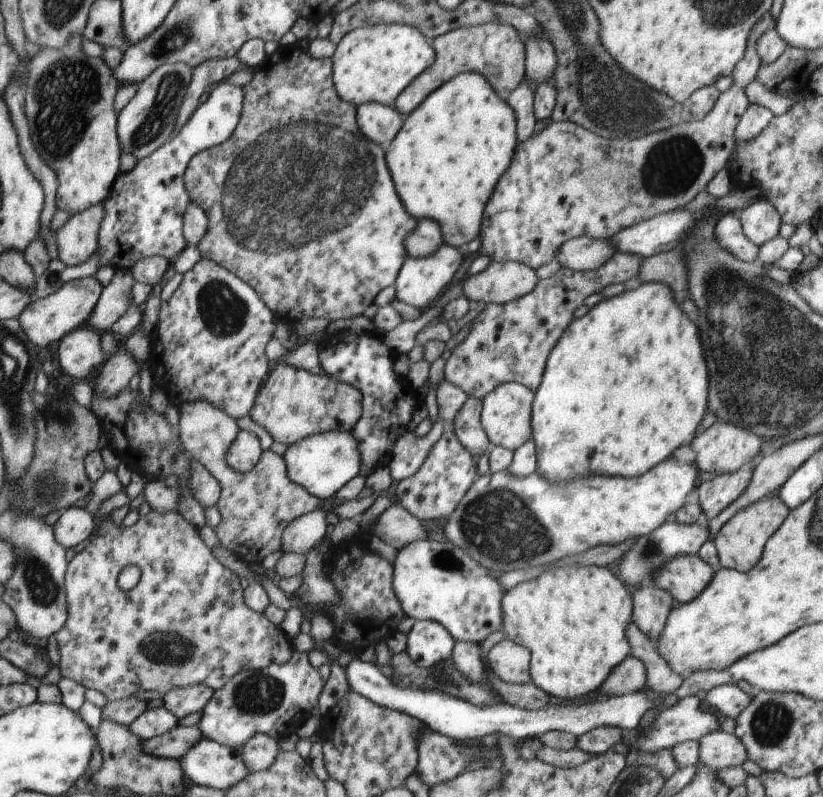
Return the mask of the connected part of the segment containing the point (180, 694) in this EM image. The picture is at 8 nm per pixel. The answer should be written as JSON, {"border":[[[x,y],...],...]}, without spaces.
{"border":[[[204,684],[173,688],[163,698],[164,707],[168,708],[176,718],[186,718],[192,713],[200,712],[211,702],[215,691]]]}

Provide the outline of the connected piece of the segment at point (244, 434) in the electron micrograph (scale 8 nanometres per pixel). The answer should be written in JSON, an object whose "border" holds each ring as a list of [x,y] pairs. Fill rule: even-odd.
{"border":[[[240,430],[239,436],[227,451],[227,460],[236,472],[250,474],[256,462],[262,458],[262,448],[254,432]]]}

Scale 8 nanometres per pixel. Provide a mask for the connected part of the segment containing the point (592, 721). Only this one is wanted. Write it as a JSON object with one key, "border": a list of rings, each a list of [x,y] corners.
{"border":[[[355,656],[347,666],[342,667],[342,670],[346,672],[346,680],[348,680],[351,691],[361,694],[374,704],[380,704],[380,706],[404,712],[412,718],[418,718],[431,731],[449,736],[460,742],[482,739],[484,736],[495,733],[506,734],[506,736],[519,739],[536,738],[550,731],[562,731],[579,737],[600,726],[616,726],[624,731],[629,731],[638,727],[648,708],[661,710],[664,706],[670,707],[678,702],[674,693],[668,694],[662,700],[650,700],[644,692],[638,691],[624,696],[604,698],[604,700],[597,698],[592,702],[582,702],[582,704],[552,705],[538,711],[522,710],[506,702],[480,708],[480,706],[470,704],[467,700],[454,698],[454,696],[440,690],[400,688],[394,684],[393,680],[390,680],[390,677],[384,676],[384,672],[380,672],[375,663],[363,662],[358,656]]]}

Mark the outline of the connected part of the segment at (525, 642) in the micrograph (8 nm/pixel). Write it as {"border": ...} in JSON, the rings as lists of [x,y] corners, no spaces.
{"border":[[[549,564],[545,572],[540,573],[536,578],[530,578],[526,582],[520,582],[507,590],[502,596],[502,631],[506,638],[512,640],[516,644],[525,646],[531,652],[531,660],[529,664],[529,672],[531,681],[547,692],[554,698],[564,698],[564,700],[574,700],[574,698],[582,698],[588,696],[592,692],[598,692],[600,684],[606,680],[606,676],[611,672],[611,669],[618,663],[624,660],[630,653],[630,645],[626,636],[626,628],[631,623],[632,618],[632,589],[628,588],[617,576],[615,576],[607,566],[587,565],[580,566],[578,564],[568,567],[559,567],[554,570],[553,564]]]}

